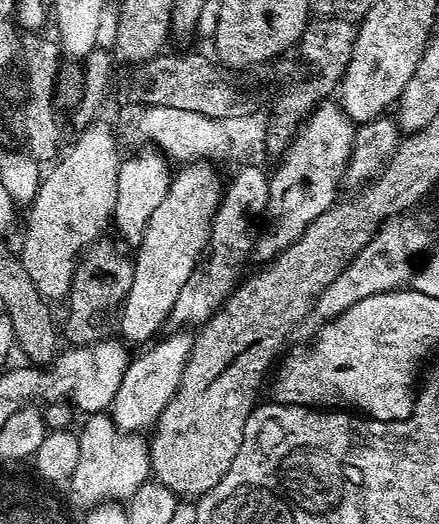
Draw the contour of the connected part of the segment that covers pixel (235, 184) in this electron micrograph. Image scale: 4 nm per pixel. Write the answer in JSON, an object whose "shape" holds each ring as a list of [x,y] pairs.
{"shape":[[[241,165],[235,169],[237,172],[230,182],[227,181],[210,226],[209,240],[199,259],[199,267],[185,282],[170,313],[168,322],[173,329],[182,330],[192,327],[192,324],[198,326],[206,322],[229,297],[230,291],[243,273],[242,266],[253,251],[256,236],[256,232],[252,230],[252,222],[268,205],[269,175],[258,166],[260,165]]]}

